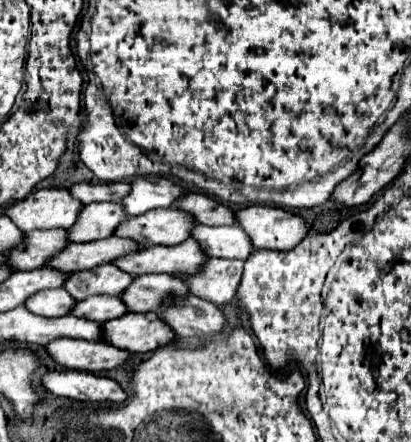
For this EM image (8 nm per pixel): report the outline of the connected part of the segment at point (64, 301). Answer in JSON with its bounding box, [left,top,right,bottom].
[24,288,76,316]

